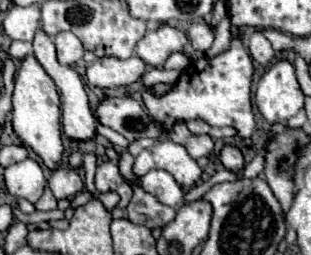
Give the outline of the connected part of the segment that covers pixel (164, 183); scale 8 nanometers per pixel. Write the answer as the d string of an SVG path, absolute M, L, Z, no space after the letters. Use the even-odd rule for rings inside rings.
M150 170L144 176L138 176L140 186L154 194L162 204L178 208L182 204L182 188L166 170Z

